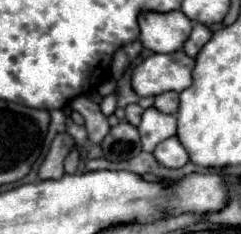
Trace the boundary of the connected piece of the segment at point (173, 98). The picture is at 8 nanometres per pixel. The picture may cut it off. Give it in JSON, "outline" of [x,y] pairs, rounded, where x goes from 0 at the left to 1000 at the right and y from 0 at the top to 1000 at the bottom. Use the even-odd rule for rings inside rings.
{"outline":[[[676,393],[643,410],[643,462],[685,487],[726,487],[743,462],[743,402],[734,393]]]}

